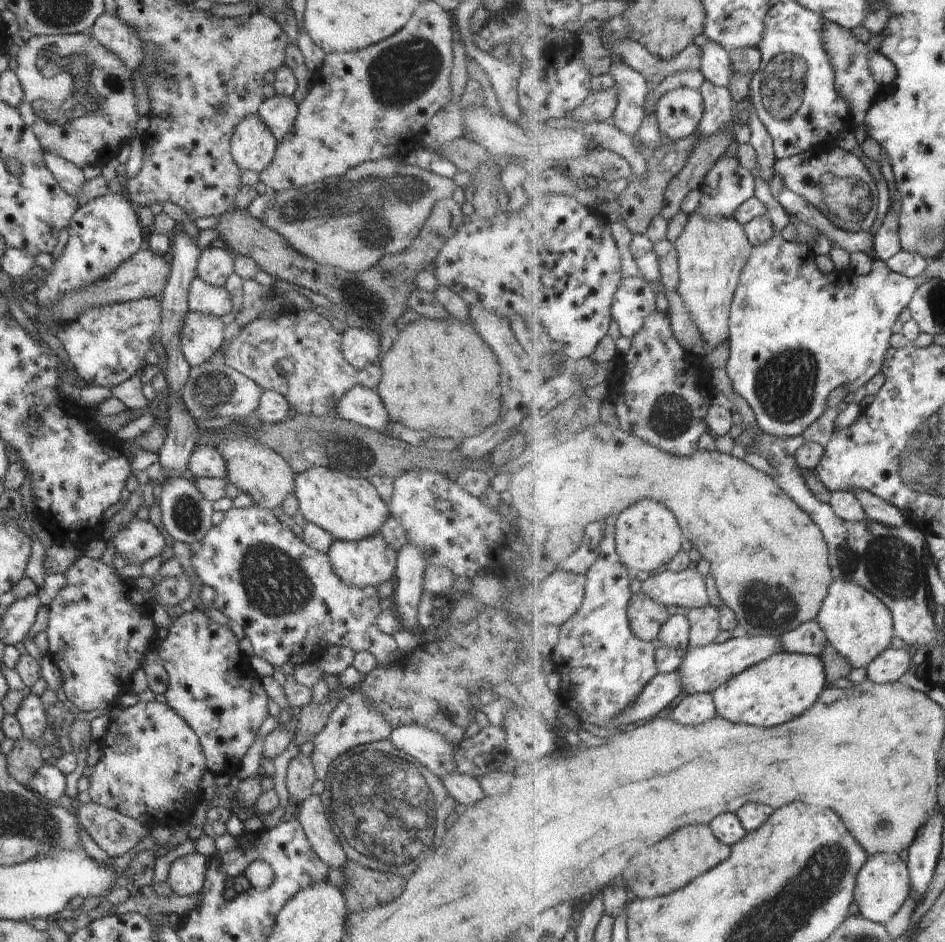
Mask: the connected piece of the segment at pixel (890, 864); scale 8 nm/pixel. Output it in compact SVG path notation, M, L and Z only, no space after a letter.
M879 853L871 856L871 861L859 876L856 901L861 908L861 915L873 922L887 925L907 905L913 892L909 862L902 860L898 853Z

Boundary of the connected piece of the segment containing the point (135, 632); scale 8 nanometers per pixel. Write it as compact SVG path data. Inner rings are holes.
M81 555L65 576L66 586L56 594L49 606L49 624L45 630L49 643L47 654L62 673L61 688L68 700L77 706L81 713L88 714L116 704L119 695L125 692L132 674L138 668L143 668L145 655L152 649L157 628L154 628L150 616L142 614L138 605L128 600L130 585L119 579L115 570L101 560Z

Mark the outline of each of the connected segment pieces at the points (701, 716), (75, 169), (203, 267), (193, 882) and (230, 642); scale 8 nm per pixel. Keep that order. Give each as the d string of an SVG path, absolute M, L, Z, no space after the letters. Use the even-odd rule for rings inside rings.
M697 693L686 696L675 708L674 717L680 724L690 727L708 723L719 716L719 708L712 693Z
M42 150L42 158L44 158L44 164L64 192L68 192L72 197L80 196L80 190L82 190L84 182L87 182L82 169L66 160L66 158L56 156L48 150Z
M210 245L202 250L198 258L197 277L211 286L224 287L228 276L235 273L233 256L226 248L214 248Z
M199 853L176 858L170 864L167 880L172 893L180 897L200 893L206 880L207 860Z
M195 609L193 612L184 612L172 622L168 628L168 636L156 650L168 674L168 689L163 694L166 705L194 730L206 760L207 771L214 776L236 776L241 770L244 755L255 742L259 728L268 715L268 698L261 678L251 668L249 658L240 651L236 636L228 628L218 626L201 610Z

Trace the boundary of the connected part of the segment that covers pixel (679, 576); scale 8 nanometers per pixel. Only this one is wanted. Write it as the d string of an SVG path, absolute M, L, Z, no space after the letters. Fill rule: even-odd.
M695 566L684 572L674 572L668 568L664 572L652 574L643 582L641 593L668 607L686 607L691 611L710 606L706 576Z

